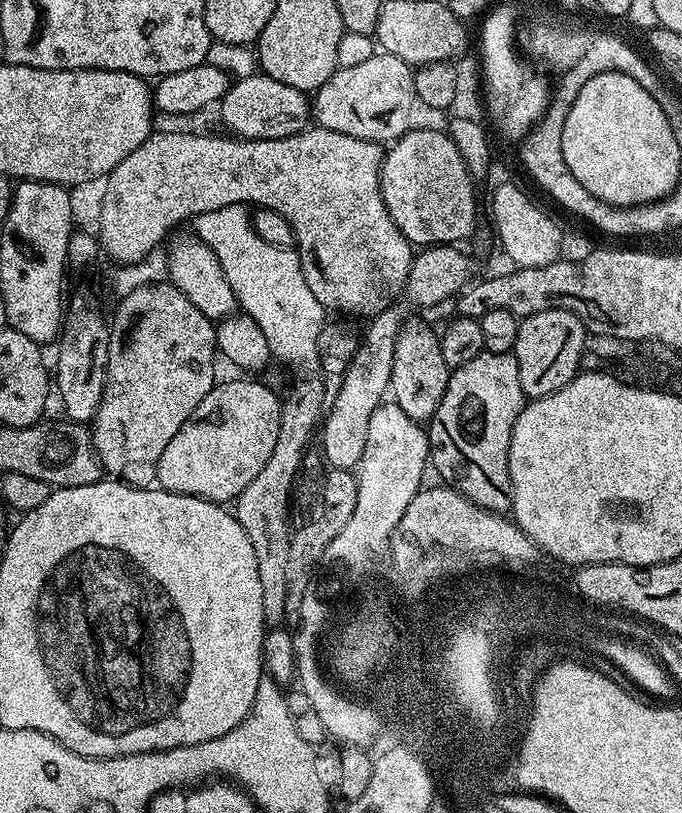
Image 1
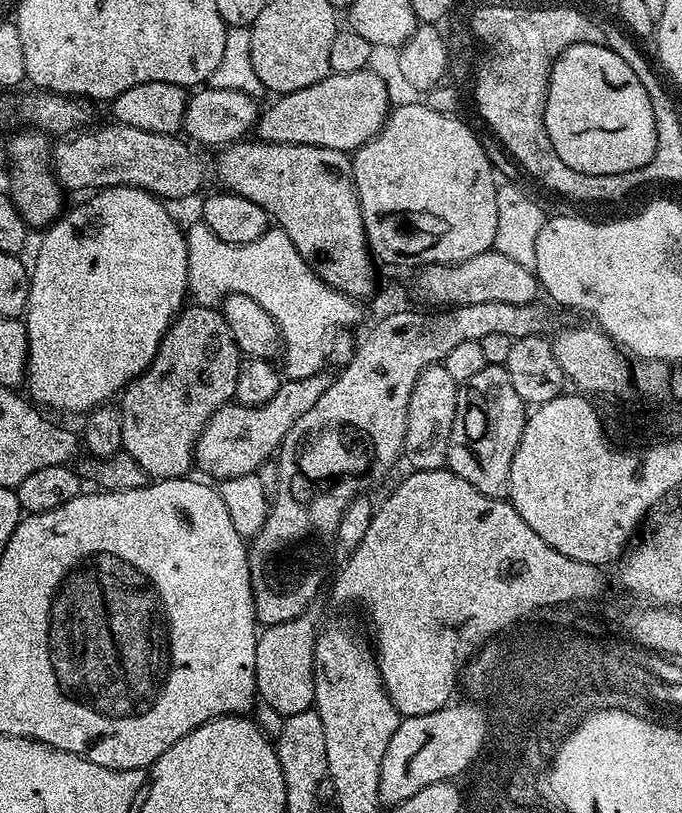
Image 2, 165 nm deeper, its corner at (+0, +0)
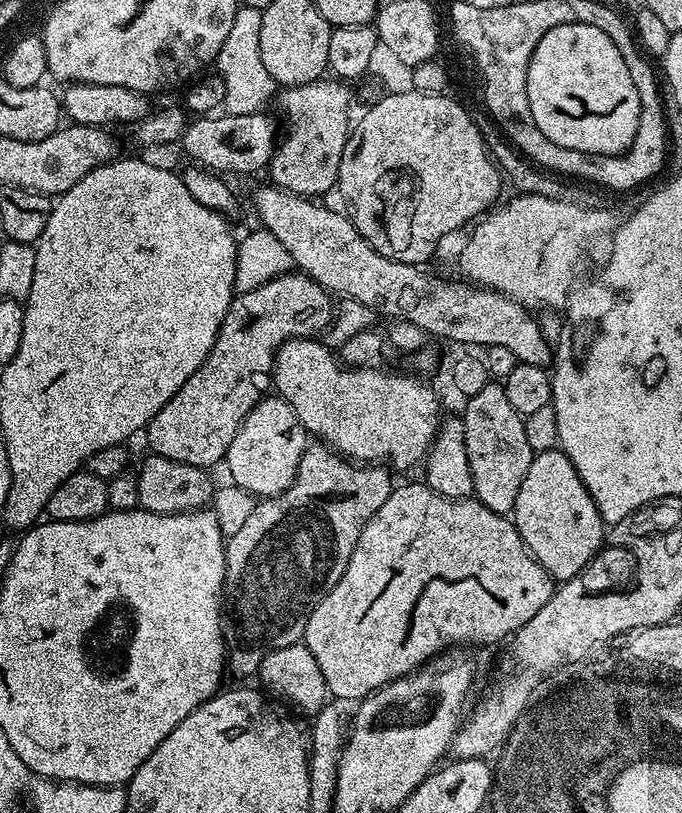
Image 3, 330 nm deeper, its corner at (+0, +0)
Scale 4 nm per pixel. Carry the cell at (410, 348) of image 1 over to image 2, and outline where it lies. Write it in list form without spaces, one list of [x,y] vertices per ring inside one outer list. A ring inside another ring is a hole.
[[[443,363],[431,364],[424,368],[414,384],[414,394],[410,394],[410,406],[406,418],[406,438],[402,453],[405,461],[412,463],[413,469],[425,472],[443,468],[448,462],[448,439],[454,430],[456,417],[456,394],[458,386],[454,378],[445,370]]]

